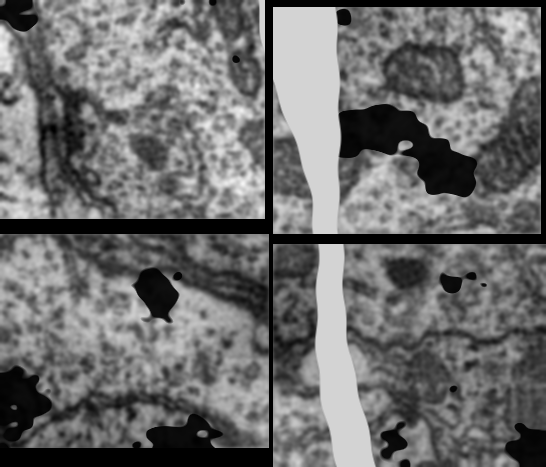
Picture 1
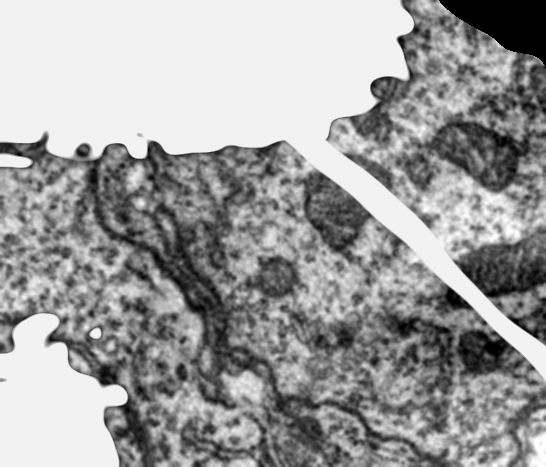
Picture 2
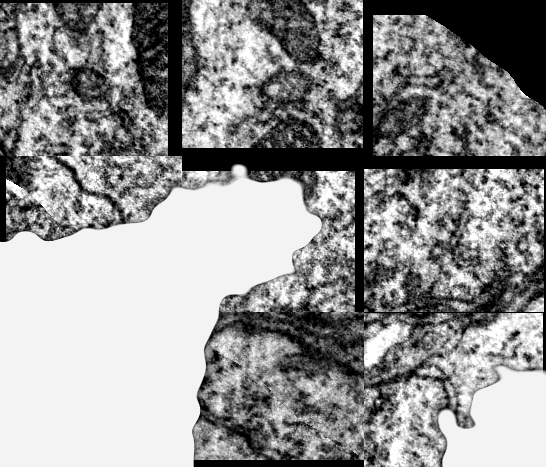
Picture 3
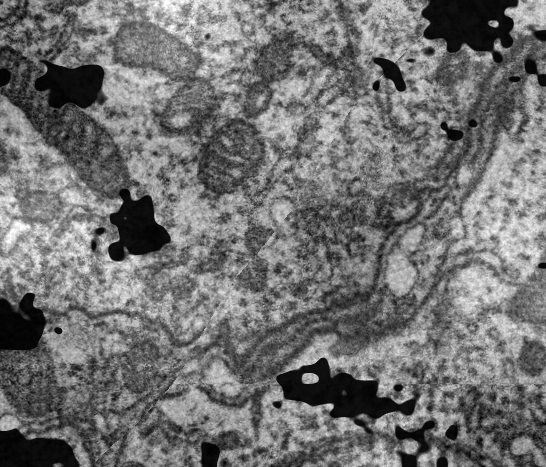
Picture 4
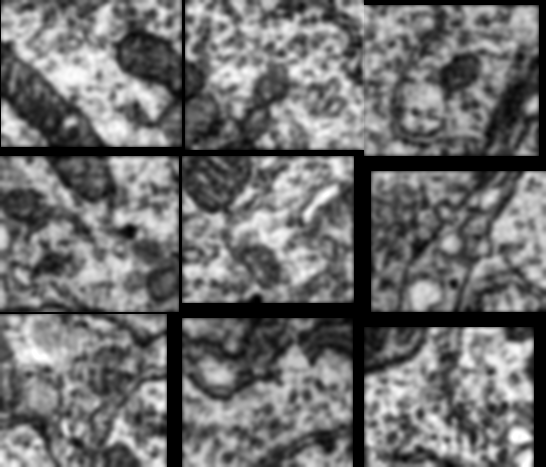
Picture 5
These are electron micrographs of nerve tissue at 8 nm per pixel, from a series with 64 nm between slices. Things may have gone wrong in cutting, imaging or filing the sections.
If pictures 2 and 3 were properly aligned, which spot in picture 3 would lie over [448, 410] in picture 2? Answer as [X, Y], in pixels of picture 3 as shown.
[52, 128]

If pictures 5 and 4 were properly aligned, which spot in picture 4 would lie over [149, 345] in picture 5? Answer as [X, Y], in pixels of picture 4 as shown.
[183, 345]

